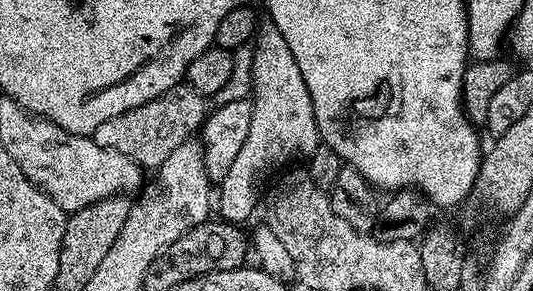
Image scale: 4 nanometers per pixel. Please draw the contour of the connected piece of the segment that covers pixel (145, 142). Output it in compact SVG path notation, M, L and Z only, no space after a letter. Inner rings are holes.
M179 84L140 108L112 116L112 120L104 120L104 124L94 130L92 137L96 144L128 156L143 168L157 168L164 164L164 160L168 160L168 156L172 156L172 152L176 152L176 148L180 148L180 144L201 131L207 113L207 99L191 86Z

